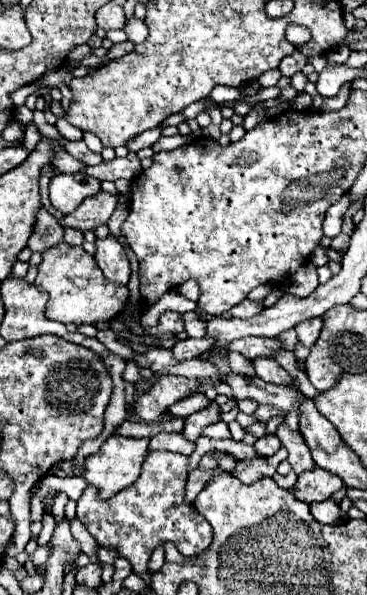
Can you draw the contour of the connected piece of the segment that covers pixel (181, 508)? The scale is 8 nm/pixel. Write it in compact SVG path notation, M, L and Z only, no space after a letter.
M153 450L143 462L141 476L131 488L123 488L111 500L99 500L99 492L87 486L77 500L77 518L103 548L115 548L119 558L127 558L133 572L149 578L147 562L151 552L165 542L173 542L183 556L197 556L211 544L209 522L195 512L195 506L185 500L185 482L189 474L189 456L175 452Z

